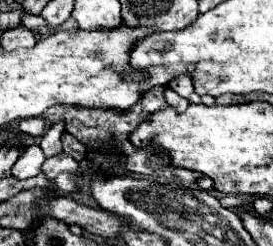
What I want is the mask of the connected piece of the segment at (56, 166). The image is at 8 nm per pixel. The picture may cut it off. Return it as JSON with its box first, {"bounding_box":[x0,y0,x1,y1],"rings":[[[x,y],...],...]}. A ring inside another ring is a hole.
{"bounding_box":[43,153,81,177],"rings":[[[59,153],[59,155],[53,155],[49,157],[45,163],[43,163],[43,173],[47,173],[47,177],[57,177],[61,171],[71,171],[71,173],[81,173],[79,169],[79,163],[67,155],[67,153]]]}

